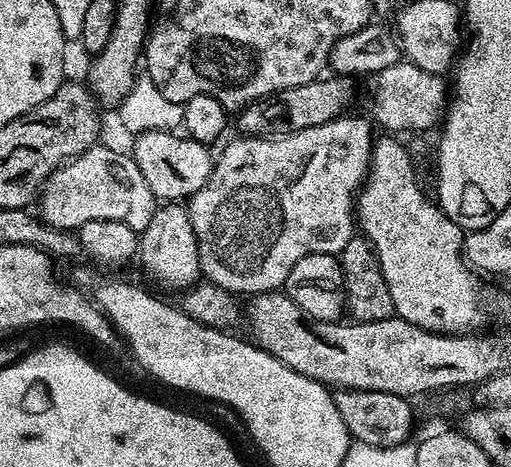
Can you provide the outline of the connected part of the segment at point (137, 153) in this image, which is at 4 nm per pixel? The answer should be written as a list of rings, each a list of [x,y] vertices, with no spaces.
[[[146,131],[133,141],[136,142],[130,148],[130,155],[135,159],[138,171],[142,171],[142,179],[146,179],[150,191],[161,202],[183,202],[193,197],[210,179],[214,164],[213,150],[190,136],[176,131]]]

